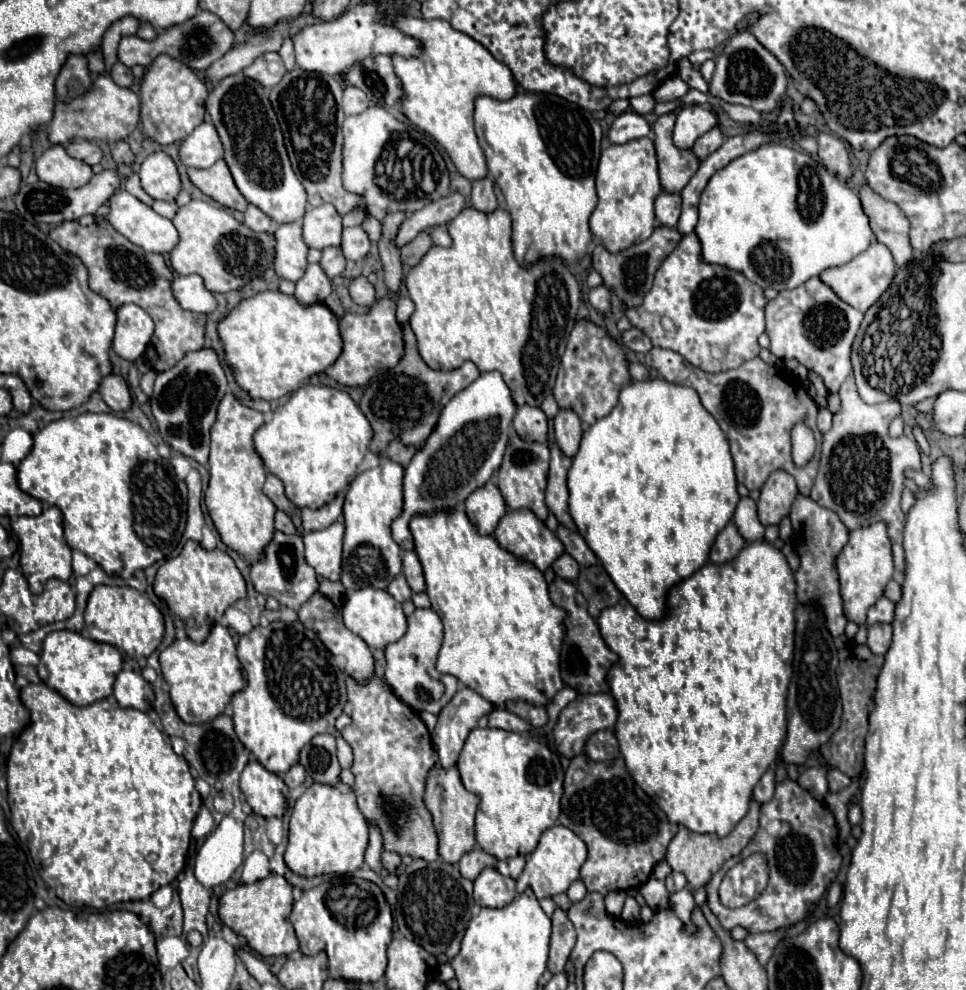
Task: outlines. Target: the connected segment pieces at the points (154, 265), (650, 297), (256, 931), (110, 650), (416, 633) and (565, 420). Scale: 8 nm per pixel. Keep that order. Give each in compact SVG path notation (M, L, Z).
M104 218L90 226L64 222L50 232L50 238L58 242L60 248L64 248L64 244L72 244L72 254L76 254L90 272L90 288L102 294L112 304L112 308L134 302L152 316L156 330L144 356L156 372L172 368L186 352L204 346L204 330L208 318L204 314L194 314L180 308L178 300L172 296L174 274L168 268L164 256L146 252L140 246L132 244L128 238L120 236L120 232L116 232L116 228L112 228L112 224L108 224Z
M692 232L682 236L678 248L662 262L642 306L626 310L626 316L632 326L650 336L654 346L682 354L704 372L722 372L758 356L758 336L764 332L764 306L762 288L744 274L702 260L700 240Z
M270 874L264 880L254 884L240 884L234 890L228 890L220 898L218 914L222 924L232 928L236 934L248 940L248 946L262 956L282 956L299 950L299 943L295 930L288 920L292 900L292 886L278 874Z
M72 630L48 634L38 664L38 676L42 678L42 682L48 684L48 688L60 692L60 696L64 696L68 702L76 706L88 706L96 700L110 696L114 678L120 670L122 654L118 648L104 642L96 642L92 638L84 638L82 634Z
M414 610L414 614L408 618L408 632L398 642L386 646L386 680L394 694L418 712L426 710L440 714L444 704L448 704L448 700L452 700L452 696L458 692L458 680L454 676L432 672L436 670L436 656L442 640L444 634L438 614L434 610Z
M560 410L554 418L554 436L558 448L568 456L576 456L576 448L580 448L580 436L584 434L580 418L572 410Z

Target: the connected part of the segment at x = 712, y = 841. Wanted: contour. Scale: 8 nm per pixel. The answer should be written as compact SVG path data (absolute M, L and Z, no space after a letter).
M752 800L748 814L738 822L738 826L726 838L718 838L714 834L712 836L710 834L694 834L694 832L686 830L684 826L680 826L678 834L672 838L672 842L668 846L666 862L670 864L670 868L674 872L682 872L686 876L690 892L706 886L708 880L712 878L712 874L716 874L726 860L730 860L732 856L738 856L748 846L752 836L758 832L758 814L760 814L760 806Z

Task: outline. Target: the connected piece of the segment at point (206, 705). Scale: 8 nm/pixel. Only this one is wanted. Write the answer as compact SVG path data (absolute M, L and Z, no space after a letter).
M214 624L210 636L202 644L194 644L190 638L174 640L160 652L162 676L170 686L170 698L178 716L188 724L204 724L220 716L230 698L244 688L246 680L236 656L236 644L222 624Z

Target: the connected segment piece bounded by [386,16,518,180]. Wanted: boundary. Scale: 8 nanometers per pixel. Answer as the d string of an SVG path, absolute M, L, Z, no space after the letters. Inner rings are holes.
M394 16L386 22L396 22L404 34L418 38L424 44L424 52L416 58L392 56L394 70L406 92L402 100L402 112L412 124L436 138L464 178L482 180L488 174L488 166L474 132L474 100L476 96L496 96L496 100L508 100L508 96L516 96L518 86L510 68L498 62L480 42L472 40L464 32L454 30L446 20Z

